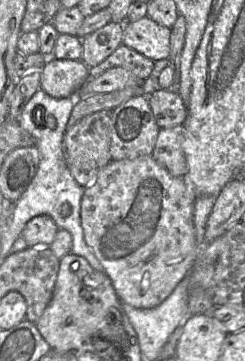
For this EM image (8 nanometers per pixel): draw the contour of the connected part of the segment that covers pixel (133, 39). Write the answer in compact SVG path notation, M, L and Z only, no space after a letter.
M148 16L137 21L126 21L122 43L152 61L168 59L171 28L163 26Z

